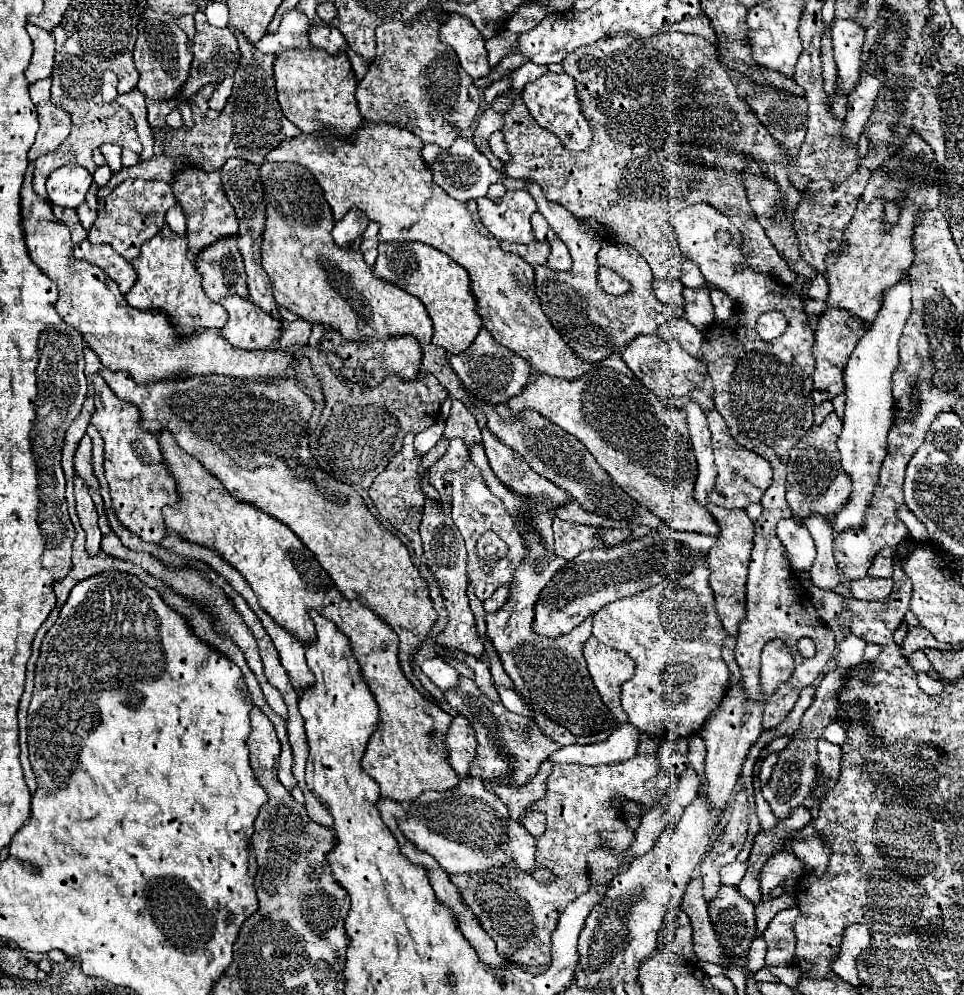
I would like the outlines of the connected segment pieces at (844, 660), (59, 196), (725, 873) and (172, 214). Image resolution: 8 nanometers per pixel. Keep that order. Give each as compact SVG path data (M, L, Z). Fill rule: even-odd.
M848 634L838 646L838 668L850 670L856 664L860 664L862 654L864 654L864 646L866 646L866 642L862 638Z
M66 164L58 170L54 170L46 182L48 198L52 204L78 208L90 190L92 174L78 166L78 164Z
M732 862L730 866L724 866L722 868L722 884L738 886L744 872L746 872L746 864L742 864L742 862Z
M176 200L176 204L174 204L174 208L170 208L170 210L166 212L166 222L168 222L168 226L170 226L176 234L184 234L184 232L186 232L186 216L182 214L182 206L180 206L178 200Z

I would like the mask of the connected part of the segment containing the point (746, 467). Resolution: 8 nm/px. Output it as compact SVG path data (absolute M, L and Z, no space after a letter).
M712 408L708 412L708 426L712 432L712 448L714 448L716 470L718 470L716 484L714 484L712 492L708 494L708 502L722 506L722 508L746 508L750 502L758 502L764 494L764 488L768 488L770 480L772 480L770 462L762 460L752 450L738 446L738 442L734 442L734 438L730 436L722 414L716 408Z

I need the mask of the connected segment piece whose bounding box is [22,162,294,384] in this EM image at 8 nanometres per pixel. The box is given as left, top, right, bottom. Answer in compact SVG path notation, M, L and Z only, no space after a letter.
M30 162L22 188L24 232L30 258L58 286L58 314L82 332L86 344L96 352L102 366L114 372L130 372L136 384L182 380L198 374L224 374L230 378L266 382L294 376L294 358L290 352L234 348L212 328L180 338L178 330L174 328L170 316L164 310L132 308L118 290L118 284L112 278L108 278L104 270L72 256L72 240L68 226L52 214L52 206L46 200L38 198L38 194L30 190L32 168L34 164Z

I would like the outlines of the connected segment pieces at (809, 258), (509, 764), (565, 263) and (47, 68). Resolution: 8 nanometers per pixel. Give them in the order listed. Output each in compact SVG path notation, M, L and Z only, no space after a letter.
M860 166L838 186L834 186L828 180L812 180L808 184L808 190L802 194L802 198L798 202L794 228L798 230L800 252L802 252L802 258L822 276L828 274L826 256L834 254L838 250L838 246L842 246L842 230L846 230L848 222L852 220L852 216L856 212L858 198L862 196L870 174L872 172L866 166Z
M460 678L460 688L458 690L448 690L446 692L446 702L462 716L468 718L468 722L472 724L476 738L478 738L478 754L474 758L474 764L470 768L470 776L472 778L480 778L480 780L498 780L498 778L508 778L512 782L512 786L522 788L526 786L526 782L530 782L530 778L534 778L534 774L538 772L540 764L554 752L560 748L558 742L550 740L540 726L536 724L536 720L524 718L520 714L514 714L510 710L504 708L504 704L496 704L490 702L480 690L478 686L470 680L470 678Z
M559 238L550 242L550 255L546 266L550 266L550 270L570 270L572 268L569 250Z
M34 24L26 26L32 44L34 44L34 54L30 60L30 66L26 68L26 78L28 82L36 82L36 80L44 80L50 78L52 74L52 66L54 66L54 36L52 32L46 32Z

